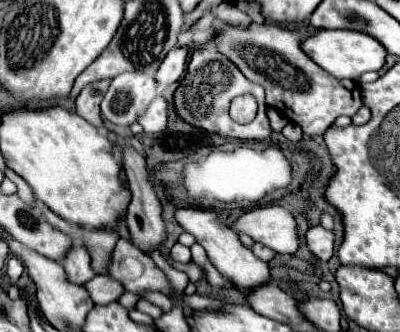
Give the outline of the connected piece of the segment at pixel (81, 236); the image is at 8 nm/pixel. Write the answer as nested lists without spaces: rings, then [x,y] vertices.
[[[43,207],[43,215],[45,219],[59,231],[63,231],[65,235],[69,235],[73,241],[77,241],[79,245],[85,245],[85,249],[91,255],[93,261],[93,271],[97,275],[109,275],[109,261],[111,261],[111,251],[119,239],[117,233],[107,233],[107,231],[89,231],[89,229],[81,229],[77,225],[65,223],[63,219],[59,219],[55,213],[51,213],[47,207]]]

